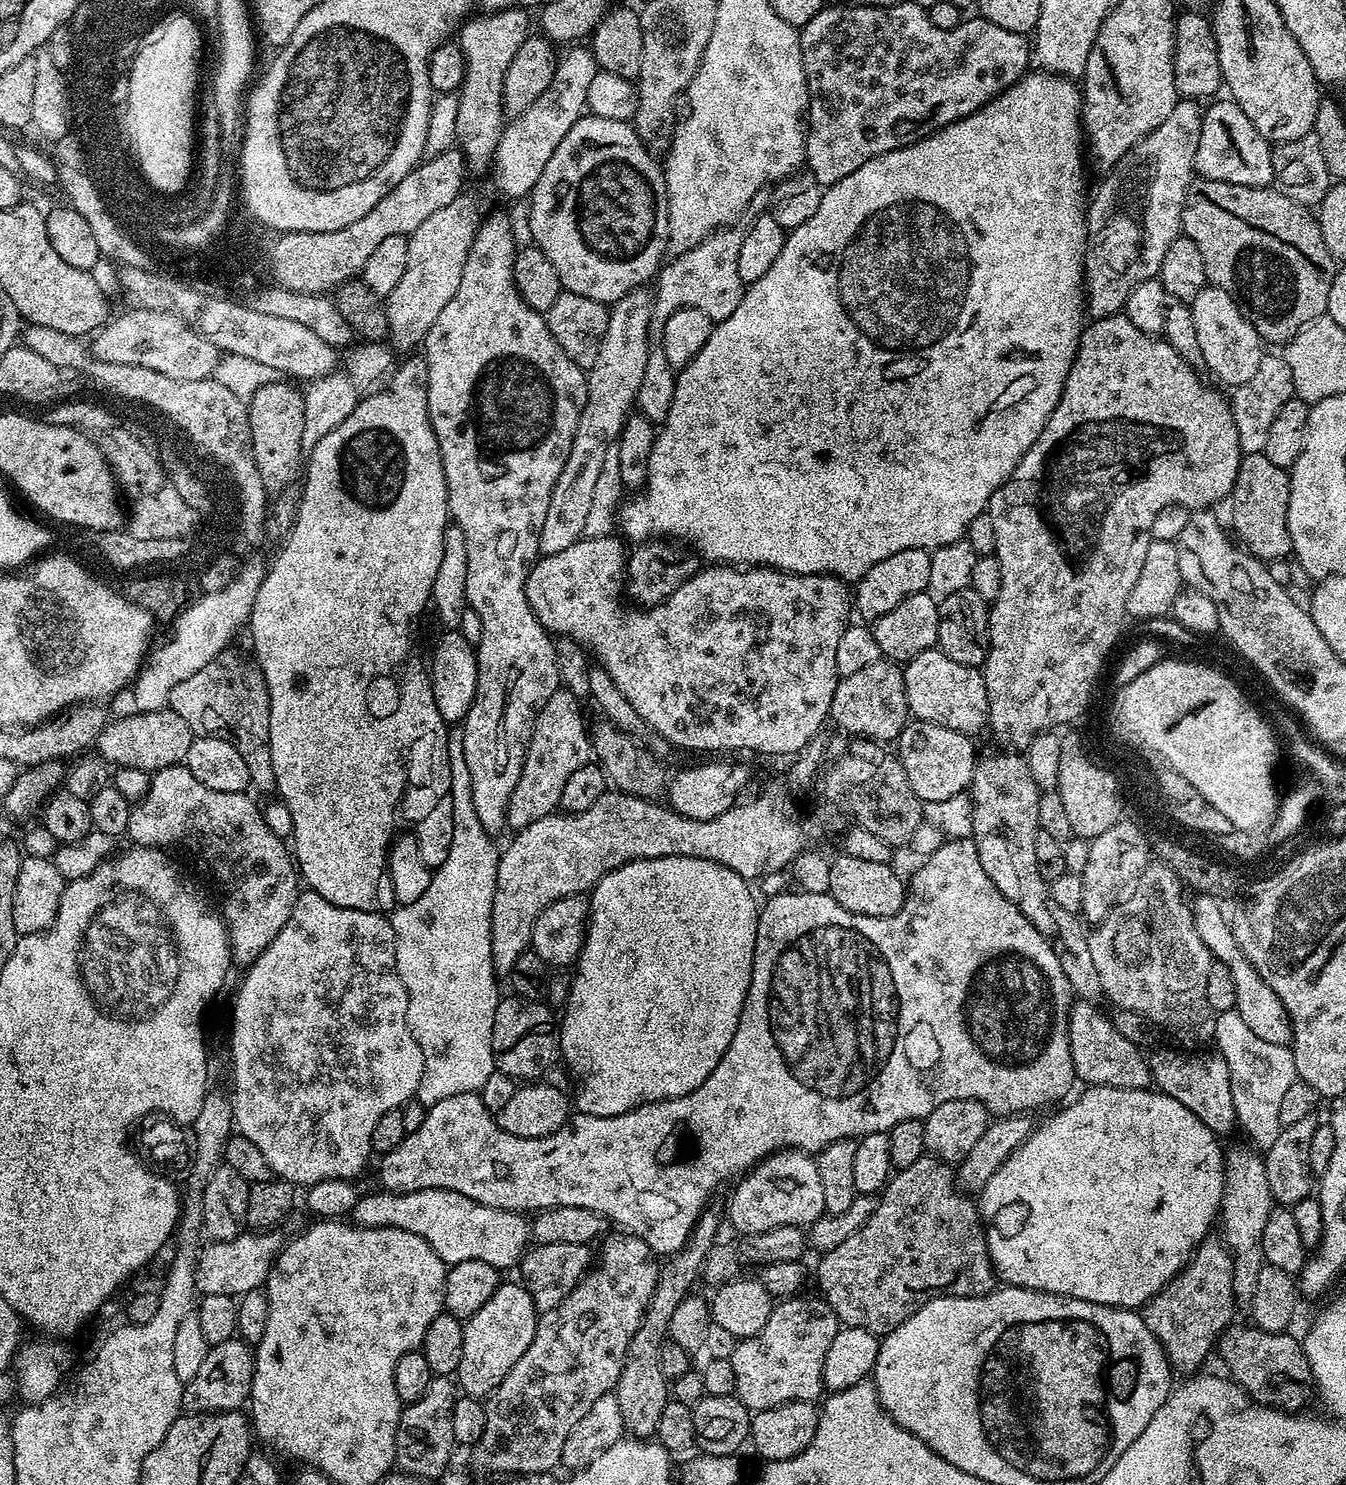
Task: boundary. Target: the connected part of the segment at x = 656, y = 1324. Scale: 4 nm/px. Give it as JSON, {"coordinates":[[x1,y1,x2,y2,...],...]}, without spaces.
{"coordinates":[[709,1206,702,1210,698,1222,694,1222,690,1238,675,1254,667,1257,660,1264,660,1273,654,1294,646,1306,646,1314,642,1318,640,1328,630,1338,630,1346,624,1355,624,1365,622,1374,618,1378,614,1389,614,1395,618,1398,618,1410,622,1412,625,1429,636,1438,652,1438,656,1435,658,1417,662,1414,662,1406,670,1398,670,1381,664,1377,658,1362,662,1337,665,1335,670,1317,674,1315,674,1310,678,1302,682,1302,684,1297,693,1291,692,1283,696,1276,701,1275,704,1267,706,1254,712,1249,712,1245,717,1243,720,1232,720,1220,722,1224,722,1212]]}

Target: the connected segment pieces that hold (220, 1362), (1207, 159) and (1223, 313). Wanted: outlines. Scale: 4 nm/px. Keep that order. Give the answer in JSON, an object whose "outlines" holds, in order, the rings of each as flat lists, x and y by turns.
{"outlines":[[[239,1338,226,1342,218,1342,209,1347,205,1360,200,1369,184,1384,181,1409,185,1413,194,1412,234,1412,241,1407,240,1403,247,1401,252,1394,252,1379,254,1378,254,1362,256,1361,253,1349]],[[1231,98,1217,99,1208,109,1203,109,1200,121,1200,137,1198,138,1198,154,1196,155,1196,172,1205,180,1230,182,1238,186,1254,186,1266,188,1274,178,1274,162,1272,161,1273,145,1258,130,1254,130,1254,122,1242,114,1242,110]],[[1205,286,1190,301,1194,314,1194,331,1198,334,1198,346,1202,350,1204,368,1212,371,1222,383,1235,386,1247,382,1258,371,1258,362,1266,354,1254,326,1244,316,1238,302,1226,290]]]}

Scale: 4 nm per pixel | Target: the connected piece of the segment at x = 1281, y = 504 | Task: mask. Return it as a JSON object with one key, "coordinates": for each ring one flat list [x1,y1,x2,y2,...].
{"coordinates":[[1263,452,1241,455,1238,478,1232,487,1232,528,1235,539,1258,560,1285,559,1292,551,1288,511,1290,510,1289,469,1274,466]]}

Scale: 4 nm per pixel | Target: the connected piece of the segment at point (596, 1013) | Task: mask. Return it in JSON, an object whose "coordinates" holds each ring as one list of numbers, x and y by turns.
{"coordinates":[[671,856,670,858,654,858,653,860,632,860,628,864,624,864,620,868,616,868,610,874,606,874,596,883,595,888,590,893,590,911,588,914,588,930,584,934,584,945,580,951,580,958,574,965,574,975,572,977,572,989,568,995,568,1003,562,1009,562,1015,558,1020,558,1039,560,1041,559,1055,562,1060,568,1063,568,1068,572,1071,572,1076,576,1080,580,1080,576,1084,576,1100,574,1096,574,1108,576,1112,585,1112,586,1114,594,1114,595,1116,617,1116,618,1114,626,1114,630,1110,634,1110,643,1104,649,1104,655,1100,669,1100,670,1098,678,1098,690,1094,694,1090,698,1090,698,1086,702,1086,702,1082,706,1082,706,1078,710,1078,710,1074,714,1070,714,1066,718,1066,718,1062,722,1058,722,1054,726,1054,726,1050,730,1046,730,1038,734,1038,734,1030,740,1021,742,1014,742,1006,744,999,748,993,750,986,750,978,752,977,752,967,754,966,754,946,756,945,756,931,758,930,758,922,760,914,758,911,758,900,752,897,753,885,742,879,738,874,734,874,734,870,730,870,726,866,722,866,718,862,710,862,702,858,682,858,681,856]]}

